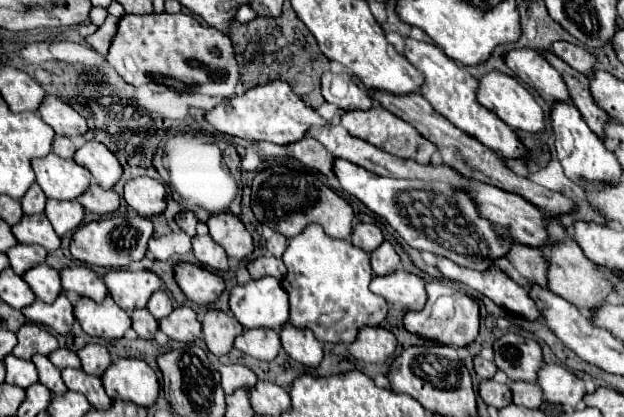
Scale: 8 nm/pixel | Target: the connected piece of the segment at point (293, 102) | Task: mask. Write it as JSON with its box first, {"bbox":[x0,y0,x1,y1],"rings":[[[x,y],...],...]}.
{"bbox":[205,81,327,145],"rings":[[[273,81],[269,85],[261,85],[245,91],[243,95],[233,97],[229,103],[217,105],[207,111],[205,119],[221,133],[241,137],[247,141],[269,141],[277,145],[289,145],[301,141],[311,127],[325,127],[327,121],[311,109],[301,97],[297,97],[291,87],[283,81]]]}

